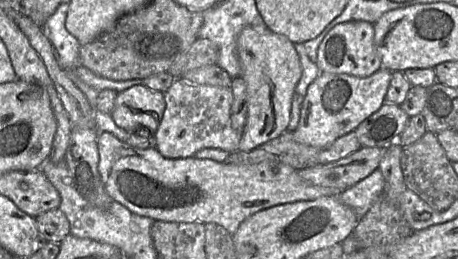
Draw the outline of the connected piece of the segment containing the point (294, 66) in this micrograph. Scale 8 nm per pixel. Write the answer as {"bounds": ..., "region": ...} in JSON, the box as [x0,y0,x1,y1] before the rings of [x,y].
{"bounds":[237,27,302,151],"region":[[[245,27],[237,39],[241,77],[246,84],[247,115],[238,150],[251,151],[288,131],[292,100],[302,77],[300,56],[295,44],[267,27]]]}

